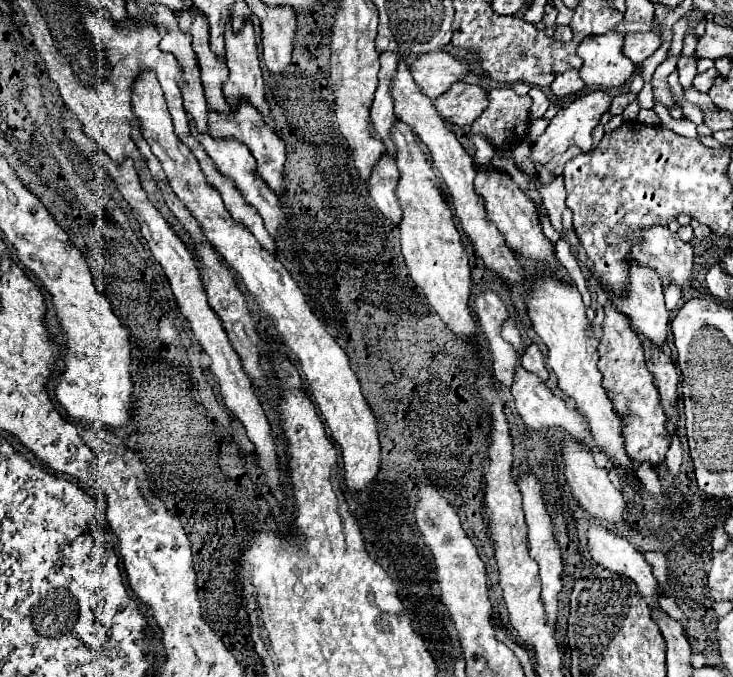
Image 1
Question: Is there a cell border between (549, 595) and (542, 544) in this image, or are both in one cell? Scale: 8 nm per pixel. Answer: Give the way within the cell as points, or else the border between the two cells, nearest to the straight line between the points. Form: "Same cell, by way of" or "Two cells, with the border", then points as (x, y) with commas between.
Same cell, by way of (544, 570)

